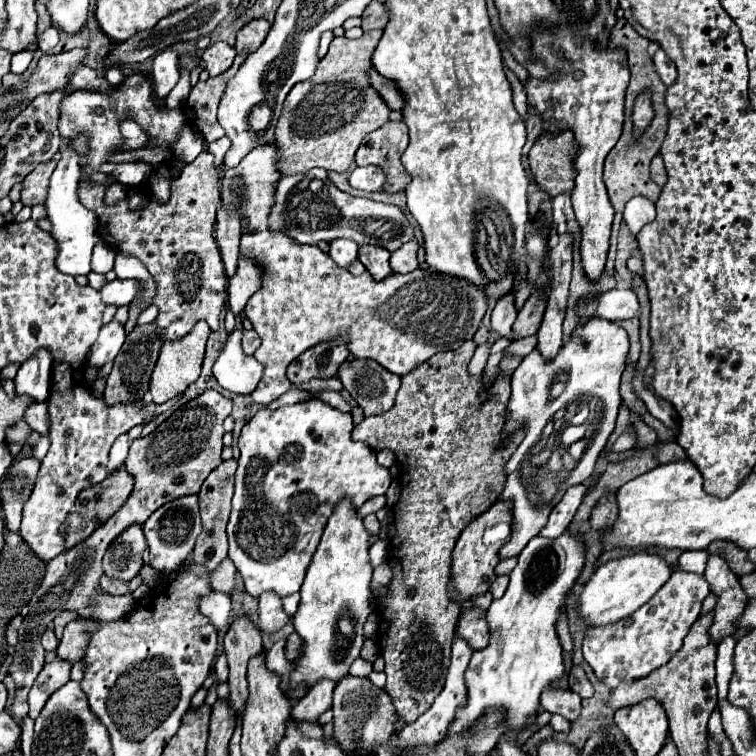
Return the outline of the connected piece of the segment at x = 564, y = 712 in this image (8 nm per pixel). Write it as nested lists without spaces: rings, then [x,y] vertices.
[[[547,686],[547,690],[543,690],[541,708],[551,712],[551,714],[561,714],[569,722],[573,722],[573,720],[579,718],[581,698],[579,698],[579,694],[567,690],[567,688]]]

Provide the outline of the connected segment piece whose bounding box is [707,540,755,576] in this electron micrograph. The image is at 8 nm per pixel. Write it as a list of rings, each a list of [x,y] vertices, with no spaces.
[[[715,540],[709,544],[707,548],[711,554],[719,554],[721,558],[727,560],[729,568],[737,574],[737,576],[743,576],[743,574],[751,574],[755,570],[755,564],[747,558],[747,550],[739,550],[739,546],[731,546],[729,542],[723,542],[723,540]]]

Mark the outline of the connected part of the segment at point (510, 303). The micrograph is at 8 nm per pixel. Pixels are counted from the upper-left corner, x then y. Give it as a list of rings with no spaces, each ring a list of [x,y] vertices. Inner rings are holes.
[[[511,292],[499,298],[499,302],[495,304],[491,314],[491,328],[499,336],[511,336],[511,326],[515,322],[515,316],[517,316],[517,308],[515,308],[515,296]]]

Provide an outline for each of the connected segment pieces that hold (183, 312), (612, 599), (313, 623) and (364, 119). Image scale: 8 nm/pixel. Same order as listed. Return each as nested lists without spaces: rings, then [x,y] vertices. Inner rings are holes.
[[[201,152],[195,162],[185,164],[185,168],[171,178],[171,196],[167,202],[159,202],[147,186],[139,188],[147,200],[139,210],[129,208],[127,198],[115,206],[103,204],[107,188],[117,182],[113,174],[109,174],[109,182],[103,184],[79,184],[79,202],[99,216],[101,240],[117,252],[139,258],[155,278],[157,296],[153,304],[159,308],[157,334],[161,340],[183,338],[199,320],[205,320],[211,330],[219,328],[219,314],[227,298],[227,276],[213,238],[215,212],[221,198],[213,160],[215,156],[211,152]]]
[[[637,552],[617,560],[609,560],[597,568],[593,578],[587,582],[579,596],[579,616],[589,622],[591,626],[605,626],[613,624],[629,614],[633,614],[639,606],[643,606],[655,592],[669,580],[671,576],[669,564],[651,552]]]
[[[341,500],[333,508],[325,532],[321,536],[319,548],[307,568],[305,582],[301,586],[301,604],[293,616],[297,634],[303,638],[303,656],[295,660],[295,672],[291,674],[291,688],[305,682],[313,686],[317,680],[341,680],[347,676],[351,662],[359,656],[363,646],[363,624],[367,616],[375,610],[375,598],[369,588],[373,566],[369,562],[369,538],[363,520],[351,500]],[[341,616],[355,618],[355,632],[343,636],[337,630]]]
[[[369,30],[365,32],[361,38],[357,40],[349,40],[349,38],[333,38],[327,56],[321,60],[323,64],[323,74],[321,74],[321,82],[315,78],[309,78],[305,82],[299,82],[293,86],[293,90],[289,92],[285,104],[283,104],[283,112],[281,118],[275,126],[275,144],[277,144],[277,152],[279,152],[279,160],[277,160],[277,168],[283,176],[291,176],[291,174],[303,174],[311,168],[325,168],[325,170],[335,170],[335,172],[347,172],[353,156],[361,144],[361,140],[377,130],[379,126],[383,126],[389,120],[389,108],[387,104],[381,100],[381,96],[377,94],[377,90],[369,84],[369,76],[367,70],[371,70],[371,54],[377,48],[377,42],[381,38],[381,30]]]

